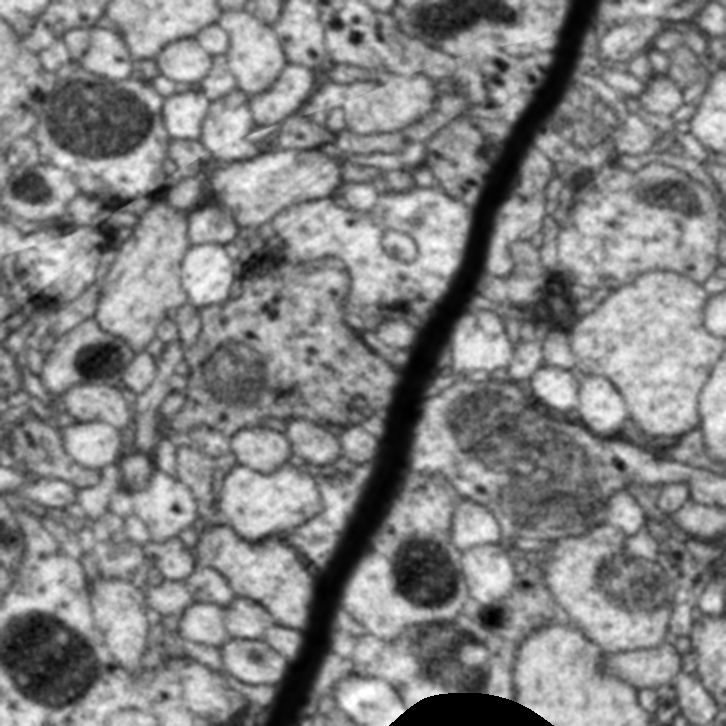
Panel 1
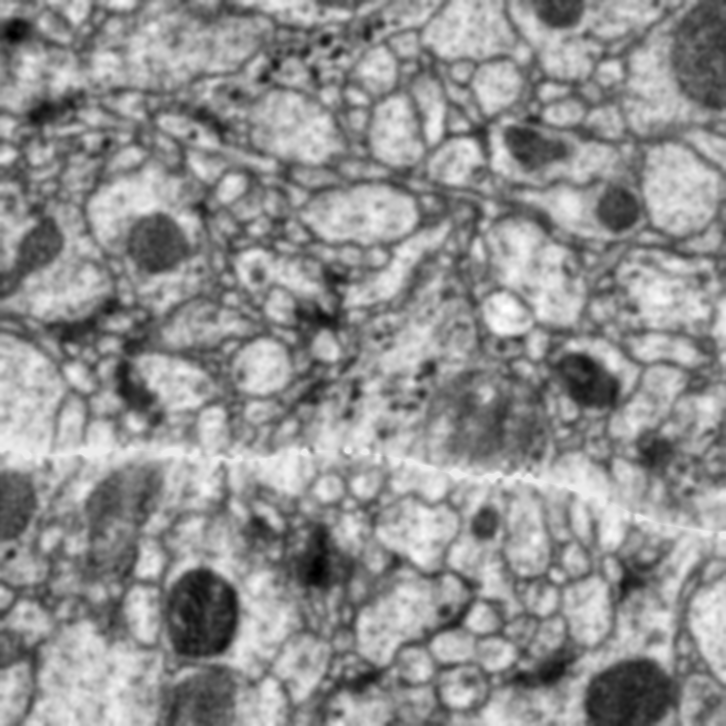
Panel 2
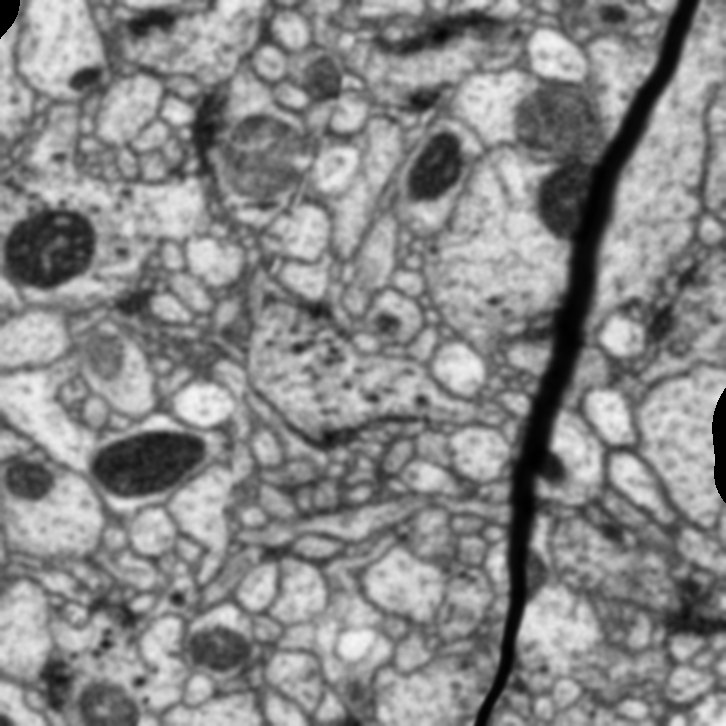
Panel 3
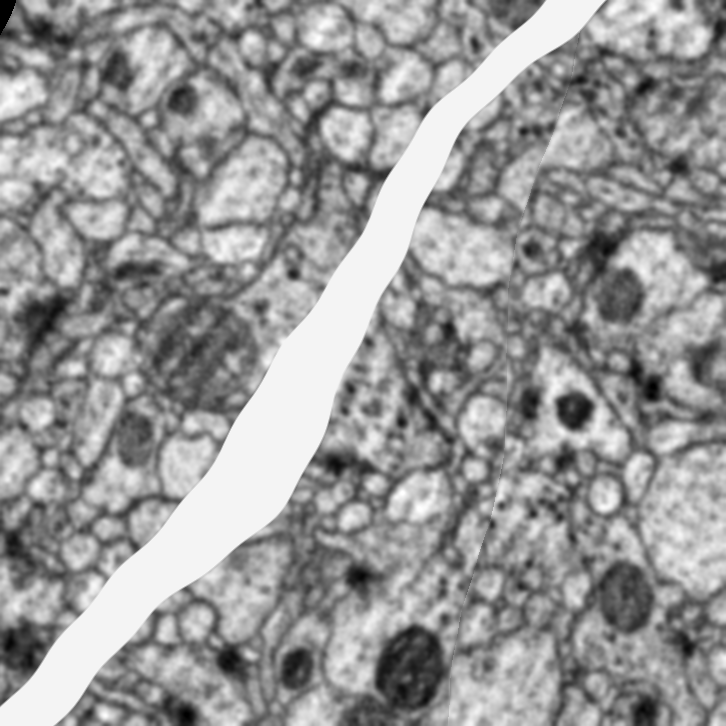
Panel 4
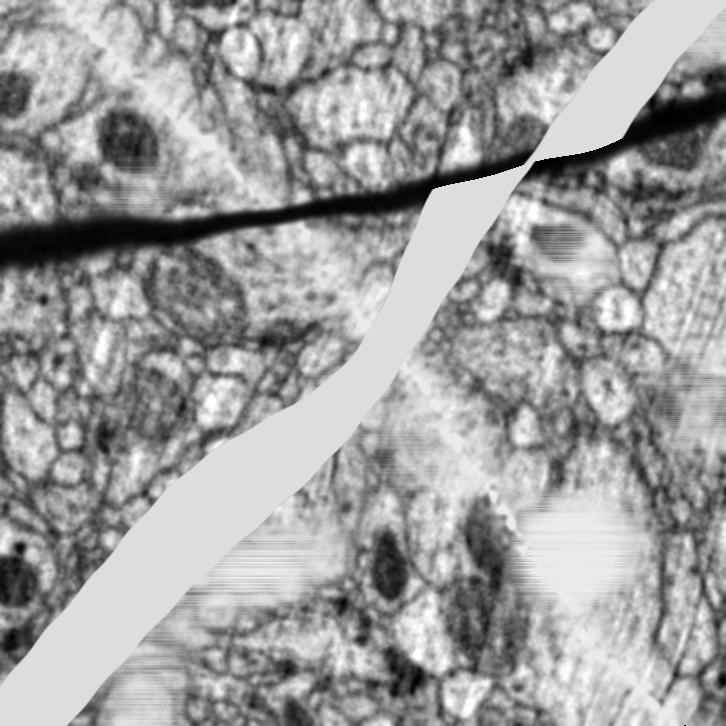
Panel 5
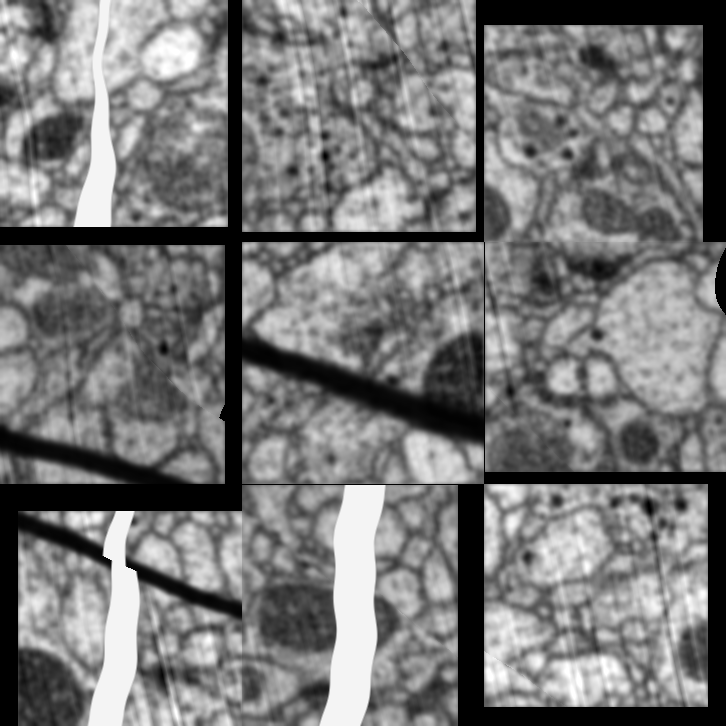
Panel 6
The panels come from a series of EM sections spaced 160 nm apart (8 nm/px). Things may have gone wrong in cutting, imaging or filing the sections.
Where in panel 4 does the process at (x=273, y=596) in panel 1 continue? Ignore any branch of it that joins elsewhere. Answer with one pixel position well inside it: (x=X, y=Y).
(x=246, y=591)

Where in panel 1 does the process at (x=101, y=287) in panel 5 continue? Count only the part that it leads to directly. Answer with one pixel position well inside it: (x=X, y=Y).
(x=93, y=445)

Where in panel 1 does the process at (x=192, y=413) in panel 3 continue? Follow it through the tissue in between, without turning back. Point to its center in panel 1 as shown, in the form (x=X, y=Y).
(x=208, y=273)

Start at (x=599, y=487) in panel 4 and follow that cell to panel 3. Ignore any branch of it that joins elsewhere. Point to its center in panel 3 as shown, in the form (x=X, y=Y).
(x=607, y=409)

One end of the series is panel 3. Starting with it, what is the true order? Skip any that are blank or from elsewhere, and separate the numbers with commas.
3, 5, 4, 2, 6, 1

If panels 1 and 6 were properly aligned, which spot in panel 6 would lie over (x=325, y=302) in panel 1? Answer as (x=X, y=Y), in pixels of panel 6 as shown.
(x=306, y=86)

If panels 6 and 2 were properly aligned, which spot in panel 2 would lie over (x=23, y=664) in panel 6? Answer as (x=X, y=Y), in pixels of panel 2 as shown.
(x=642, y=671)

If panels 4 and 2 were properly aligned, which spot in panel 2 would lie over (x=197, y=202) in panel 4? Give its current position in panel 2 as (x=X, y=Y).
(x=556, y=282)

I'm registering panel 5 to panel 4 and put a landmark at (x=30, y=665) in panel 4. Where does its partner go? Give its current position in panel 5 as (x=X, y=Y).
(x=196, y=706)

